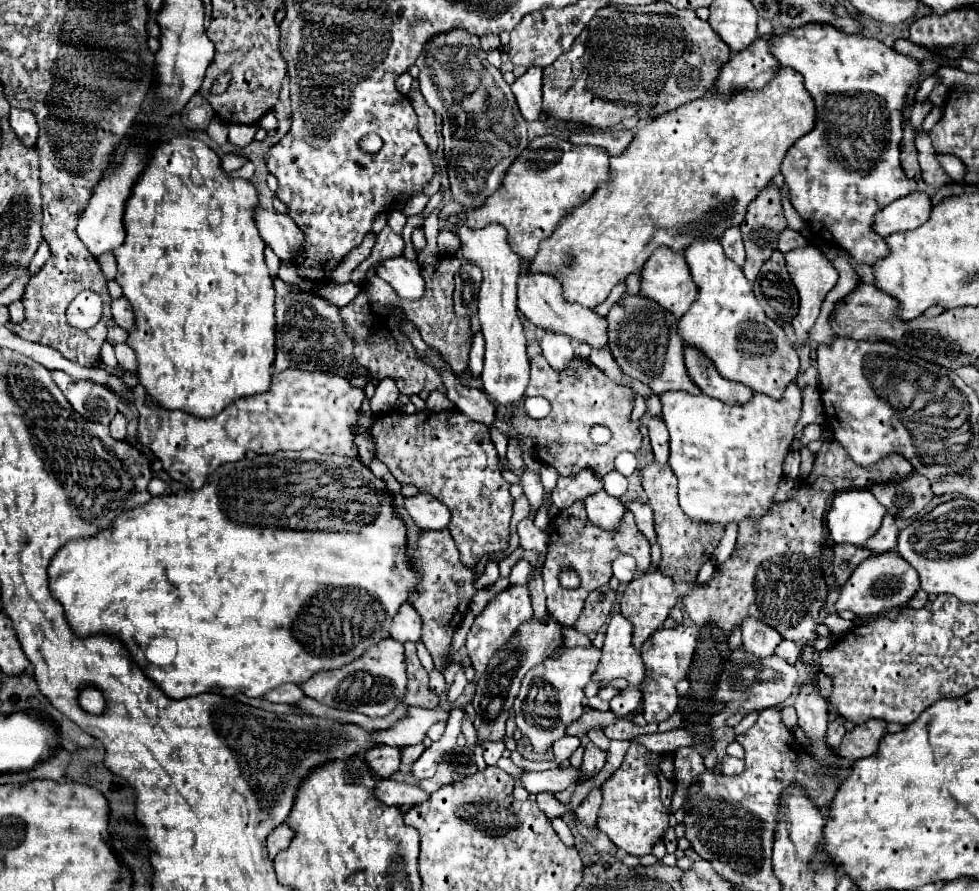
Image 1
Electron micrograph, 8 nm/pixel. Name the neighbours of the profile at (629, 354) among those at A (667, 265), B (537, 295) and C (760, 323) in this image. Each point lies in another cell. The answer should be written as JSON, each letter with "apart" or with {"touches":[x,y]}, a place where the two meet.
{"A":{"touches":[658,305]},"B":{"touches":[607,333]},"C":{"touches":[679,333]}}

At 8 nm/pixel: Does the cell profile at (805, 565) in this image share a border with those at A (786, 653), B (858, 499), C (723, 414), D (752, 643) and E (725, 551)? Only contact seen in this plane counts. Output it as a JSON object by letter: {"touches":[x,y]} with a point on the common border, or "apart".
{"A":{"touches":[797,643]},"B":{"touches":[832,499]},"C":{"touches":[760,519]},"D":{"touches":[764,624]},"E":{"touches":[733,548]}}

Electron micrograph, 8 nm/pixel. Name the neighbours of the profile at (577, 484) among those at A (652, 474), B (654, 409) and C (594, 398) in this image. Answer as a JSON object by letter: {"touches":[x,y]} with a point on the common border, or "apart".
{"A":"apart","B":"apart","C":{"touches":[581,470]}}

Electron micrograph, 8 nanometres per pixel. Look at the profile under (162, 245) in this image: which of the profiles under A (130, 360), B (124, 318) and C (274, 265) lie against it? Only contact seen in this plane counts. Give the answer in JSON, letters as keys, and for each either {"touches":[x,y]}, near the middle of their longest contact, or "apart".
{"A":{"touches":[136,356]},"B":{"touches":[133,313]},"C":{"touches":[266,265]}}

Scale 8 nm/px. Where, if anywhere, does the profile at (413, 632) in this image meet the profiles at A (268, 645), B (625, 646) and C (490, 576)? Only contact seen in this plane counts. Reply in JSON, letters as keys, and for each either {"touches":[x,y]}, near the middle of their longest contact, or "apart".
{"A":{"touches":[395,616]},"B":"apart","C":"apart"}

